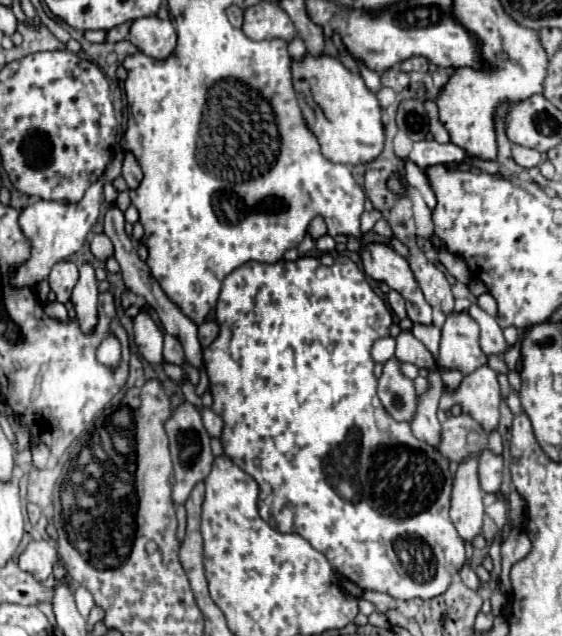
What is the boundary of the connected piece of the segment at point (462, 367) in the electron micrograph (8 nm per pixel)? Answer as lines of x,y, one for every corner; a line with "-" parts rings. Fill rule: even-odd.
449,313
441,329
437,367
457,369
463,375
485,365
487,357
479,347
479,327
467,313

